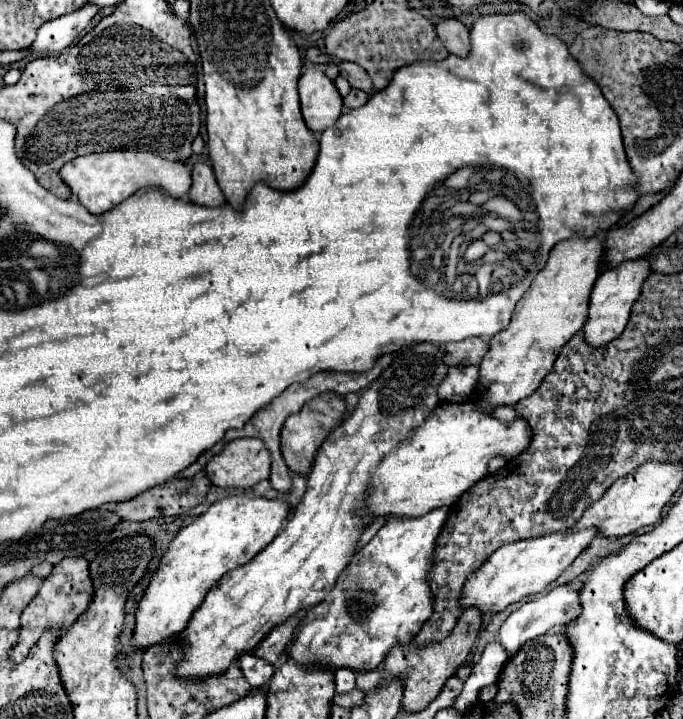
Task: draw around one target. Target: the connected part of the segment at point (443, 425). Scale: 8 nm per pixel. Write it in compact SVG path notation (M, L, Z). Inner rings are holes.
M440 403L436 413L400 445L384 457L374 477L372 493L364 509L368 509L368 523L374 517L420 517L430 509L454 505L476 481L486 477L488 461L494 457L512 459L520 455L532 441L532 429L524 417L504 423L474 403Z

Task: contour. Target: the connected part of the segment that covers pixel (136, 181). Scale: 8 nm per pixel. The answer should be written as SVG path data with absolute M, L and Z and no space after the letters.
M108 151L82 155L62 165L60 177L70 187L72 195L94 215L102 215L114 209L126 197L136 193L140 187L158 185L168 193L172 193L172 197L184 197L192 185L190 171L184 167L184 163L168 161L158 155L142 151Z

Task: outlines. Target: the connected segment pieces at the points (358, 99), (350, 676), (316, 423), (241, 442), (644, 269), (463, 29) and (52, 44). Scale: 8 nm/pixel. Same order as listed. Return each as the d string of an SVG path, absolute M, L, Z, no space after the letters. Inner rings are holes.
M350 89L350 93L344 97L344 107L348 109L354 109L354 107L360 107L368 101L368 93L360 91L360 89Z
M350 667L336 669L336 693L348 693L356 685L356 673Z
M328 391L328 393L322 393L310 401L306 401L298 413L294 413L286 419L286 423L282 427L282 455L292 473L310 471L318 447L328 437L328 433L342 421L344 413L346 413L344 397L334 391Z
M234 439L206 465L216 487L254 487L270 475L270 451L262 439Z
M642 257L642 259L634 259L634 261L624 261L612 269L604 269L598 275L598 281L594 283L594 289L590 295L590 315L584 325L584 333L586 333L590 345L606 345L608 341L616 339L624 331L624 327L630 319L630 309L636 303L636 299L640 297L642 283L646 281L646 277L650 273L652 273L650 259Z
M454 17L438 19L436 33L450 53L460 55L460 57L464 57L464 53L468 53L468 27L464 23L460 23L458 19L454 19Z
M86 5L86 7L80 7L78 11L72 11L68 15L62 15L58 19L44 23L38 29L36 41L28 47L30 55L46 55L46 53L62 51L88 27L88 23L96 13L98 11L92 5Z

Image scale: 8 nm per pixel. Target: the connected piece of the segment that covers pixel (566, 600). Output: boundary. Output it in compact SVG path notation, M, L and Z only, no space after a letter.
M562 585L552 589L550 593L524 603L520 609L516 609L500 627L498 631L498 641L502 643L502 647L506 649L508 657L512 657L526 641L544 635L546 631L566 625L568 621L572 621L572 617L580 615L580 603L578 603L578 587L570 587L570 585Z

